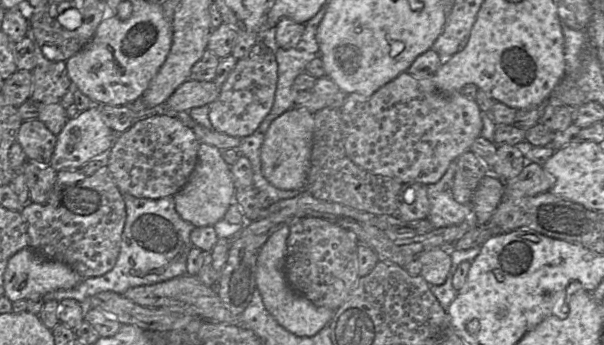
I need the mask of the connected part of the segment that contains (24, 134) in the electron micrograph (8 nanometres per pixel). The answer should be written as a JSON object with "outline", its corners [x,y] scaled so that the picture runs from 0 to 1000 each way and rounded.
{"outline":[[[63,345],[40,348],[30,377],[26,414],[35,420],[45,464],[83,475],[93,391]]]}

